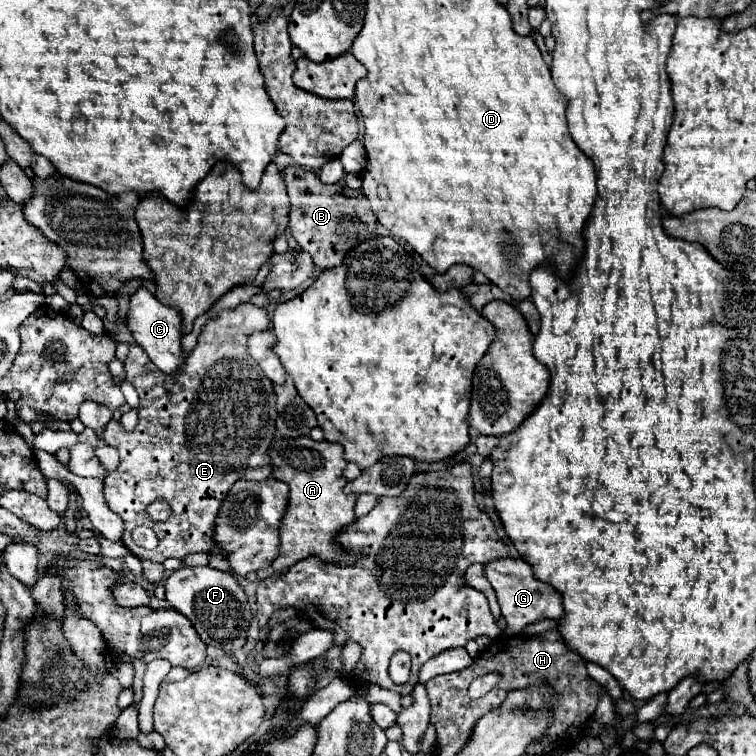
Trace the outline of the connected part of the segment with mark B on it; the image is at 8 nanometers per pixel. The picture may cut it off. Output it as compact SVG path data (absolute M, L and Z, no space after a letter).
M287 168L285 170L287 194L291 200L289 228L291 236L301 250L309 252L319 268L341 266L347 252L361 242L377 236L377 216L371 212L361 192L353 192L343 184L323 184L311 170Z

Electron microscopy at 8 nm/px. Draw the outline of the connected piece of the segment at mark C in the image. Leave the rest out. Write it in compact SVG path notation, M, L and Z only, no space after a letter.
M137 288L131 294L127 308L127 328L135 338L135 342L147 352L147 356L159 370L173 374L185 362L185 354L181 352L183 334L181 334L179 312L173 308L165 308L147 288Z

